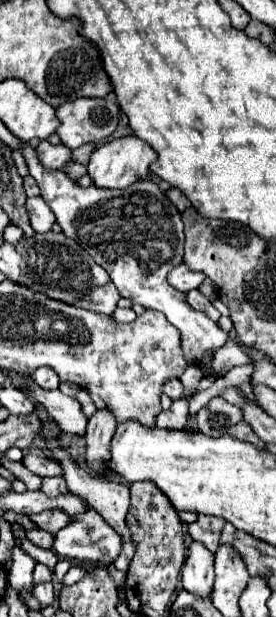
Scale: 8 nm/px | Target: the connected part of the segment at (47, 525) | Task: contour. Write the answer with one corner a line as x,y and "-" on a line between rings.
43,511
43,513
37,513
37,515
31,515
29,517
31,521
35,521
39,525
39,529
43,531
49,531
49,533
57,533
61,527
67,527
69,525
69,515
65,515
63,511

